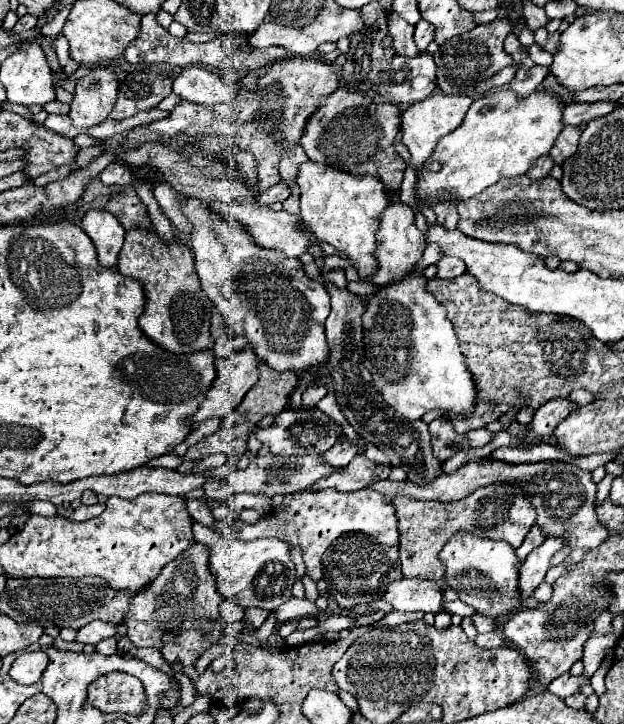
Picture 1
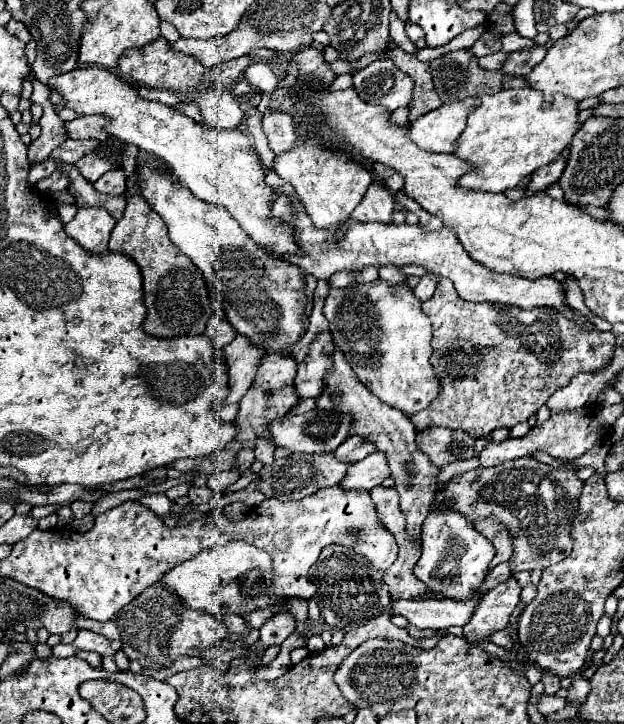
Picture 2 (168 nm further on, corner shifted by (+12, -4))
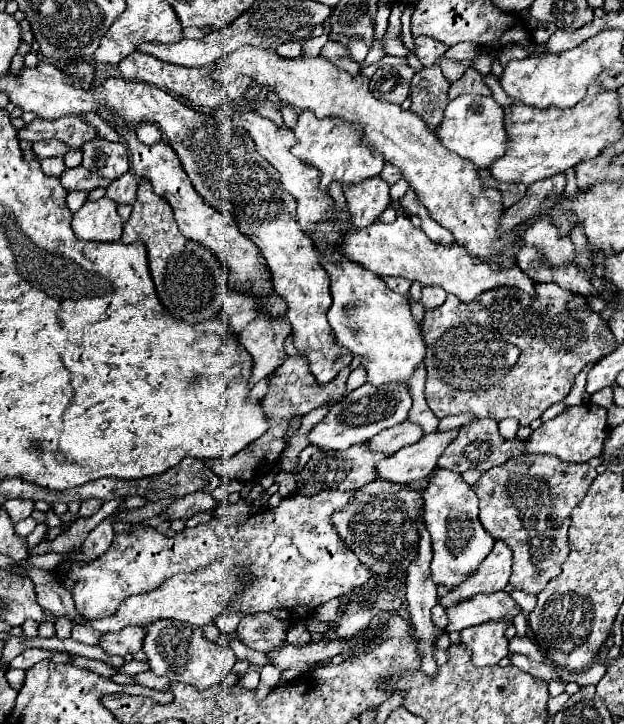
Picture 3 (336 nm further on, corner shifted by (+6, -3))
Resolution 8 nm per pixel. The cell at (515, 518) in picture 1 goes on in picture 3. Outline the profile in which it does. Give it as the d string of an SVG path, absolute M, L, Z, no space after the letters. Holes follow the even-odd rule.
M496 541L492 553L478 565L476 573L470 575L462 585L453 588L446 597L439 599L438 603L447 609L452 604L468 601L478 593L496 593L508 585L512 565L512 551L506 543Z

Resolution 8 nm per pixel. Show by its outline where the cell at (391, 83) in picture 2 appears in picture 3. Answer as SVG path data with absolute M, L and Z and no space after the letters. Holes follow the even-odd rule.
M408 65L380 67L370 79L370 91L376 99L400 105L408 97L412 75L414 71Z

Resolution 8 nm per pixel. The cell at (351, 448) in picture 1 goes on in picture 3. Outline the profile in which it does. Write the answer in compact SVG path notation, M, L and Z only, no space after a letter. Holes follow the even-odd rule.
M404 421L396 427L390 427L382 433L378 433L370 443L366 443L374 451L384 451L384 453L396 453L398 449L406 445L414 445L424 437L424 431L420 425Z

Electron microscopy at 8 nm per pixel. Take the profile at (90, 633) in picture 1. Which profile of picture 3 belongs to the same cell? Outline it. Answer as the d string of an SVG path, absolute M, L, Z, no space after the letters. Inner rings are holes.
M126 627L118 633L106 633L106 635L102 635L100 647L108 655L120 655L120 657L134 655L142 649L146 633L148 633L148 629L144 629L144 627Z

